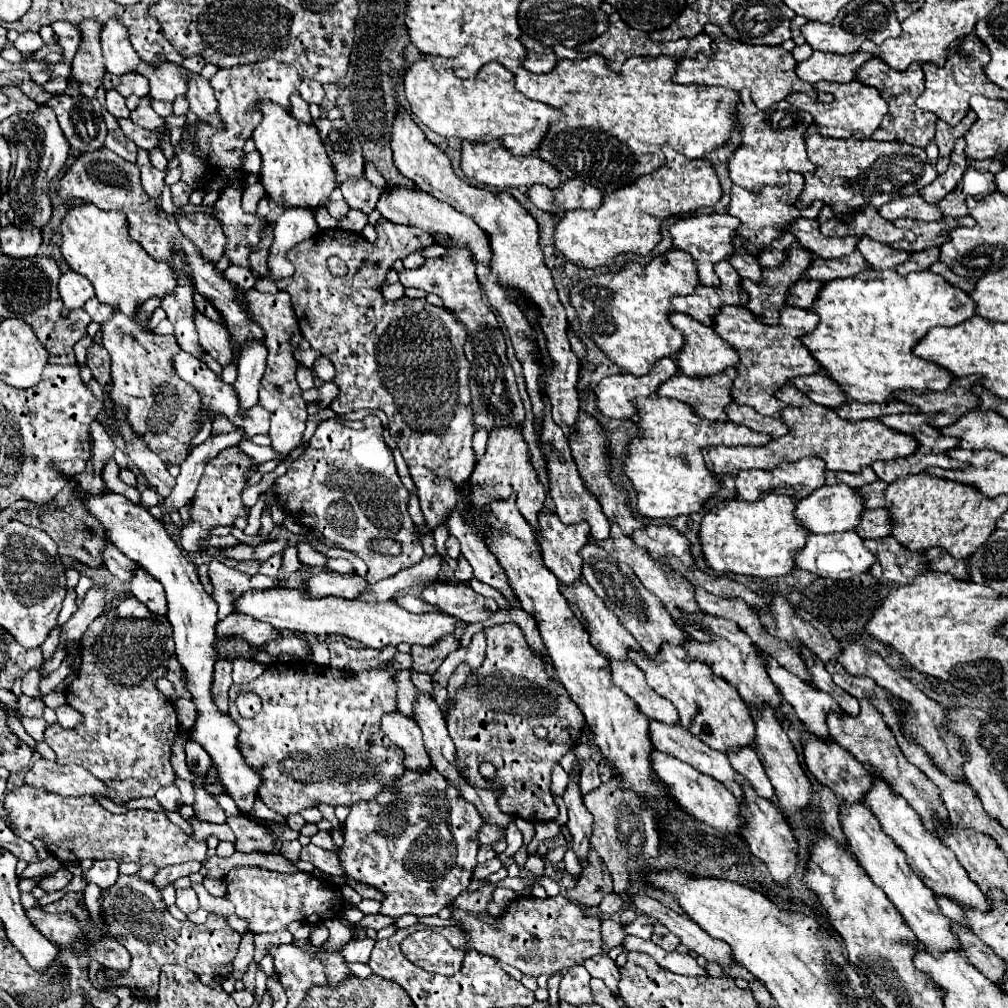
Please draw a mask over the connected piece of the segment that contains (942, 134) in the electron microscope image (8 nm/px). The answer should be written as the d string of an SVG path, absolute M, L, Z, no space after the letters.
M939 120L935 124L935 138L933 138L933 142L939 148L939 162L935 166L937 172L943 174L947 170L947 166L949 166L949 154L951 154L953 146L955 146L955 140L959 136L963 136L969 128L971 128L971 124L967 126L967 124L963 124L963 120L957 126L953 126L953 128L947 122L943 122L943 120Z

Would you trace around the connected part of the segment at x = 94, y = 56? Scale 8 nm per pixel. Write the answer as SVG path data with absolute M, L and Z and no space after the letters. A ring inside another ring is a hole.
M85 20L83 32L85 32L85 40L73 58L71 72L81 82L81 92L103 104L105 88L101 86L101 78L105 76L105 68L103 68L103 56L99 46L99 26L91 20Z

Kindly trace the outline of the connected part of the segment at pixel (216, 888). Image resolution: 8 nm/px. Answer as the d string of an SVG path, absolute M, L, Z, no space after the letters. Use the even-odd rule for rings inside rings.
M204 878L203 885L205 889L215 897L224 897L227 891L226 884L222 879Z

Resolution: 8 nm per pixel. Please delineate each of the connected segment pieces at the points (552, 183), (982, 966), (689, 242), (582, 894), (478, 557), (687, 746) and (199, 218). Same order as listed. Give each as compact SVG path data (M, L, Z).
M461 142L461 170L467 180L475 180L479 184L489 184L497 188L531 188L533 184L543 184L547 188L557 188L561 184L559 172L539 160L539 156L513 156L499 142L487 144L471 144Z
M953 922L953 932L959 936L961 948L963 948L963 956L979 970L983 972L993 984L1003 986L1005 982L1005 970L1007 970L1007 962L1001 960L987 944L983 944L973 932L961 928L959 924Z
M695 214L695 216L687 216L687 218L677 218L677 222L671 224L669 234L671 234L675 248L693 256L693 260L697 264L697 272L699 272L699 282L705 286L717 286L719 278L713 272L713 264L719 260L725 260L729 254L733 254L731 238L735 236L737 226L739 226L739 220L729 214Z
M591 848L589 850L589 864L587 868L583 868L581 880L577 882L577 886L573 890L567 890L567 898L577 902L577 904L585 904L585 906L599 906L603 896L607 896L613 890L613 882L611 882L611 874L607 870L607 866L603 864L601 856Z
M453 510L447 518L449 534L453 534L461 544L461 554L467 558L471 568L475 570L475 578L479 582L489 584L497 592L501 592L511 606L517 606L517 596L509 586L509 580L503 572L503 568L497 564L497 558L485 548L485 542L463 522L463 516L459 510Z
M651 720L651 738L653 738L653 746L659 750L659 752L665 752L677 760L683 760L687 764L691 764L695 770L707 774L707 776L713 776L717 778L729 792L733 792L733 796L737 798L739 804L743 804L743 792L741 792L741 784L735 780L735 770L733 766L729 764L729 758L727 754L723 752L717 752L713 748L709 748L707 744L701 744L701 740L697 740L695 736L691 736L691 732L687 732L681 724L677 726L669 726L669 724L661 724L661 722L655 722Z
M185 214L177 216L181 232L193 240L205 258L219 262L225 252L225 234L221 232L221 224L213 220L213 214Z

